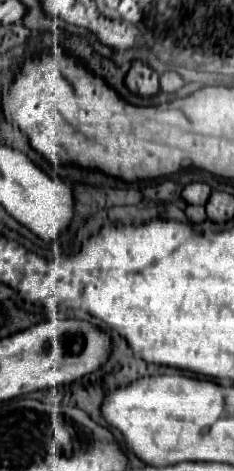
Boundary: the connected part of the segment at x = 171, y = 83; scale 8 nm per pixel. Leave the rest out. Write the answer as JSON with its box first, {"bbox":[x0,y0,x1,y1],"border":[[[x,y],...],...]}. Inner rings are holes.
{"bbox":[160,70,184,92],"border":[[[174,70],[164,72],[164,74],[160,76],[160,88],[162,88],[164,92],[176,92],[182,84],[184,84],[184,80],[182,80],[180,74],[174,72]]]}

